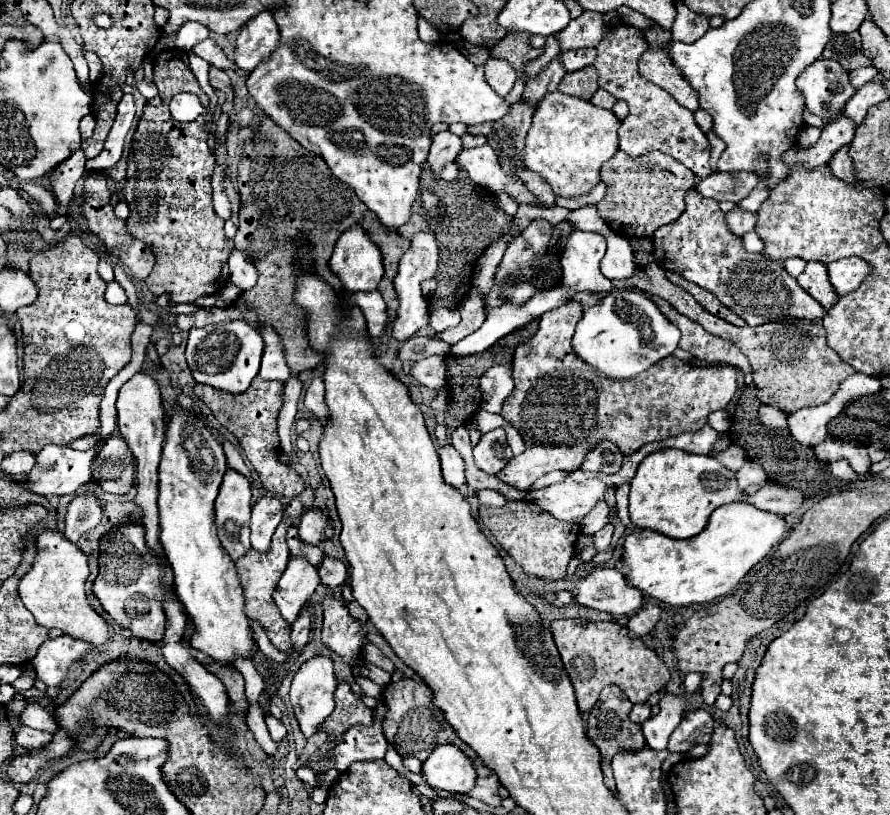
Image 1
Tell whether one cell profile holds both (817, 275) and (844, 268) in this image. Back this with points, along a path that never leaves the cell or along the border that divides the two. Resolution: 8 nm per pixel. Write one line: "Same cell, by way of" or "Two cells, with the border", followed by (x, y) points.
Two cells, with the border (826, 264), (828, 269), (829, 281), (831, 282), (831, 285), (833, 285), (833, 289), (835, 289), (835, 293), (839, 297)

